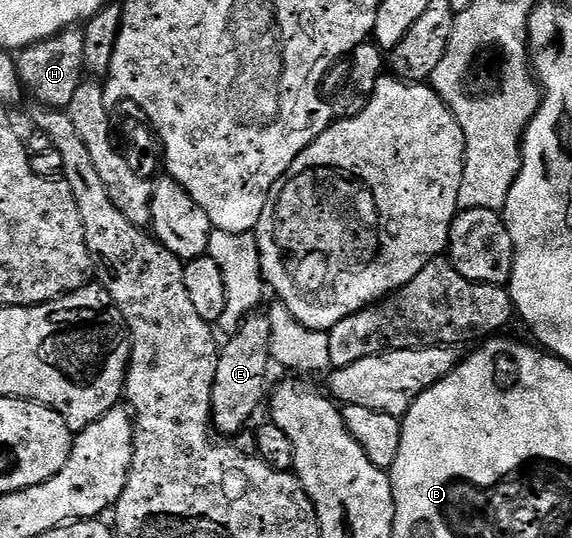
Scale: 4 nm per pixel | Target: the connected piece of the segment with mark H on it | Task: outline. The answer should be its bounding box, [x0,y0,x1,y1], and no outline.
[16,27,86,110]

